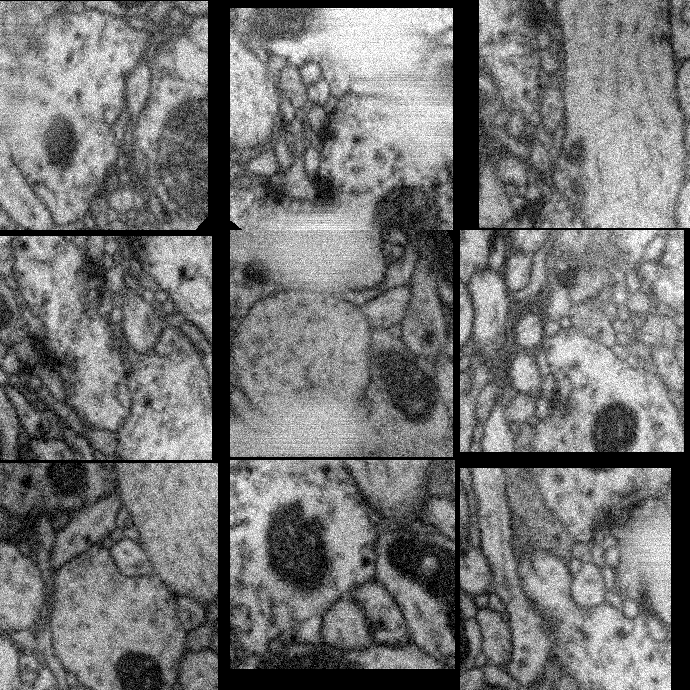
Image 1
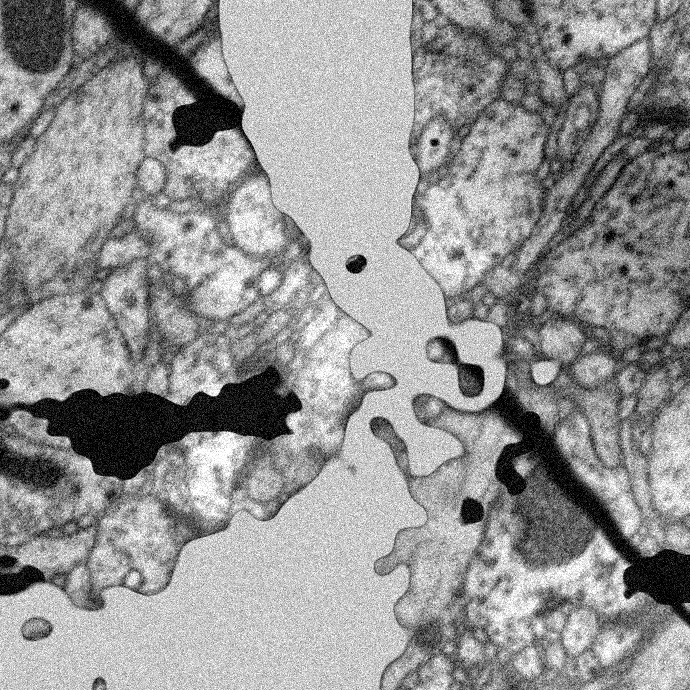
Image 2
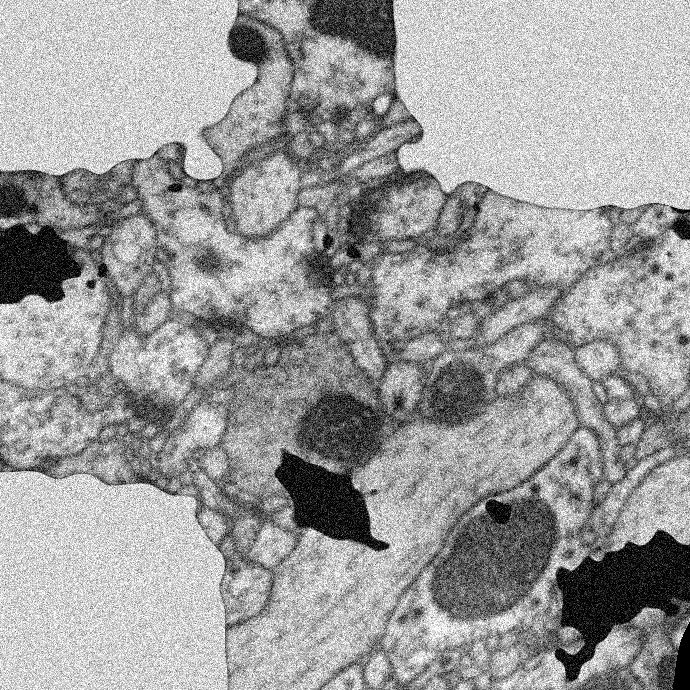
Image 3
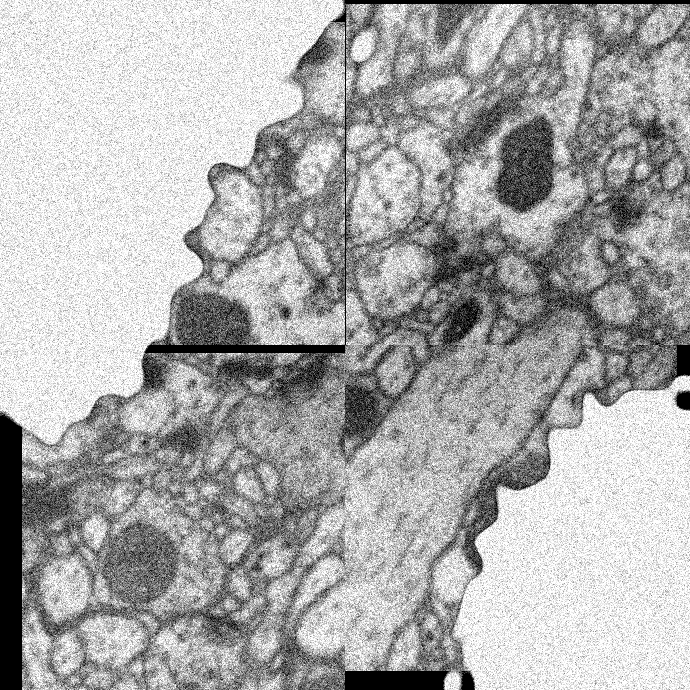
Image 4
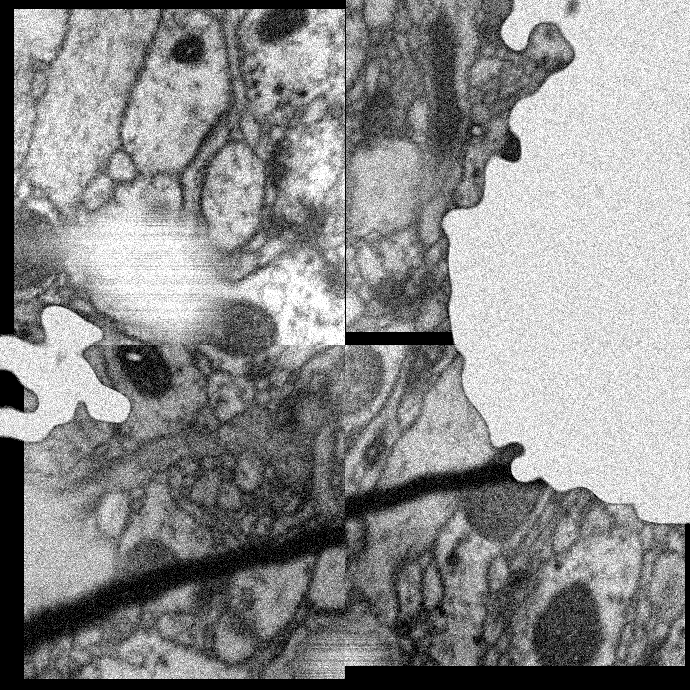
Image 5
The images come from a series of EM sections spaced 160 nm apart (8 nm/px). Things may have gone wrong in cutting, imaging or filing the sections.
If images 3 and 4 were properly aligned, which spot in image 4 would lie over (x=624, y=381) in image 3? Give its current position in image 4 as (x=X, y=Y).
(x=626, y=325)

